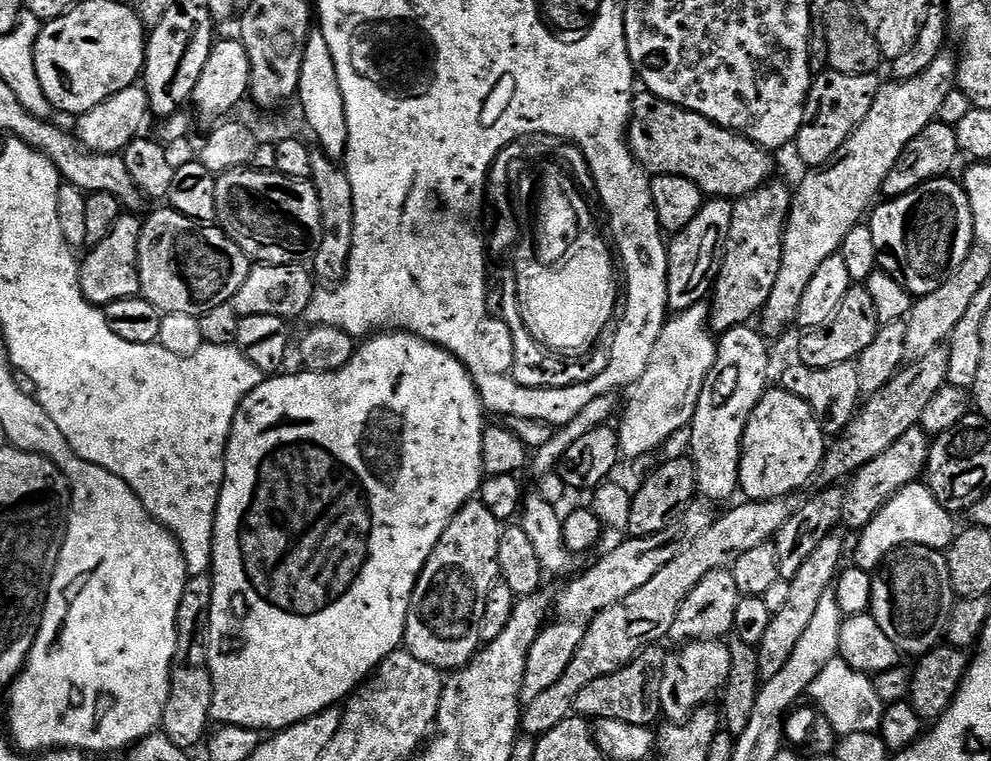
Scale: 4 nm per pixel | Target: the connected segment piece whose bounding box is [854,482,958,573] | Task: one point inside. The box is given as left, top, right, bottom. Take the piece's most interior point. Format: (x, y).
(913, 516)

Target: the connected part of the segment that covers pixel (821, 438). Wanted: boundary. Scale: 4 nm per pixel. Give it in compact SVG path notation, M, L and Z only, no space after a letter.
M769 387L746 422L739 491L745 492L748 500L777 500L799 493L799 488L806 487L812 475L821 471L825 451L826 437L810 406L782 387Z

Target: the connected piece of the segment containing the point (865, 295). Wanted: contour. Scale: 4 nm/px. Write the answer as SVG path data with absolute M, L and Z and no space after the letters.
M850 287L846 290L846 298L838 302L838 310L834 310L822 326L809 328L801 335L801 364L808 368L829 368L842 362L856 362L873 342L880 327L878 310L874 310L867 287Z

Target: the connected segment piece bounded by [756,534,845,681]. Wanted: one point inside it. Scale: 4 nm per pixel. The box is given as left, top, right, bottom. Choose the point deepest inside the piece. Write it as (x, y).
(817, 576)

